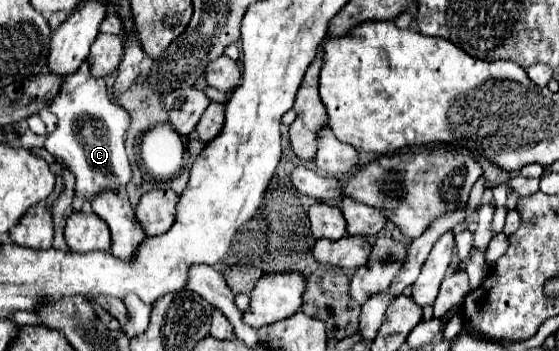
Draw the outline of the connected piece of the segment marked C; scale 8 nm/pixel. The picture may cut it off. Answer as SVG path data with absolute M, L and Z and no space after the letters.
M82 63L64 79L50 111L58 117L58 127L46 137L44 147L60 167L76 177L76 197L90 201L104 191L118 191L130 181L132 171L124 153L124 135L130 127L130 115L108 97L104 79L90 75L88 63Z

